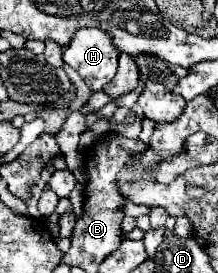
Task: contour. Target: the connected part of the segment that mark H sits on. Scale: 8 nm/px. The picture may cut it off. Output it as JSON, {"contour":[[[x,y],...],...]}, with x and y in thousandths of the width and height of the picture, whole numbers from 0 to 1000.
{"contour":[[[372,103],[344,117],[335,147],[317,154],[307,183],[289,190],[289,220],[353,256],[372,293],[417,322],[417,330],[463,330],[537,264],[537,205],[546,183],[509,161],[509,132],[482,125],[454,103]]]}

